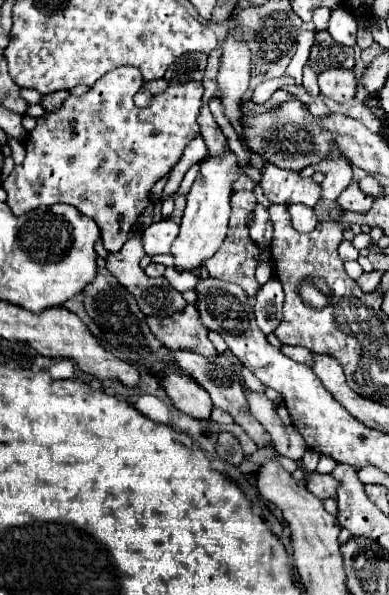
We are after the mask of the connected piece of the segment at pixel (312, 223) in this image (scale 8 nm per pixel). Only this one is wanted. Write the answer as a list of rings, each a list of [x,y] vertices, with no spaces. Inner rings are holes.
[[[297,205],[288,206],[291,222],[294,229],[302,233],[308,233],[314,230],[318,224],[318,219],[312,208],[304,206],[297,208]]]

